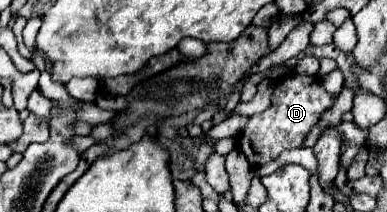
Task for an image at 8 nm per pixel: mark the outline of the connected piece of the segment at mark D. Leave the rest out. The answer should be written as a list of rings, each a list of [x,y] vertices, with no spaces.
[[[289,75],[277,81],[271,107],[265,113],[249,117],[245,131],[239,137],[239,149],[245,153],[251,167],[261,167],[273,159],[277,159],[283,151],[303,147],[309,131],[321,121],[321,115],[333,107],[337,101],[335,95],[327,93],[317,77],[309,75]]]

